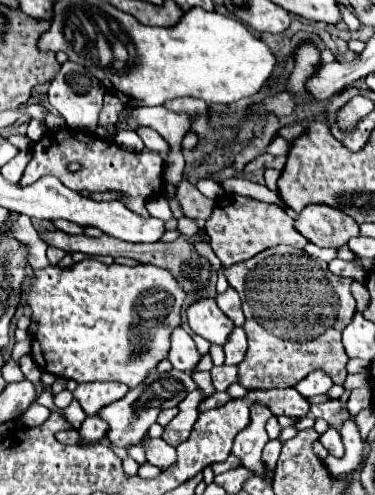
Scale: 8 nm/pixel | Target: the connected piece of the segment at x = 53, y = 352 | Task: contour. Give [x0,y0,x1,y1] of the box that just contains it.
[27,258,185,388]

